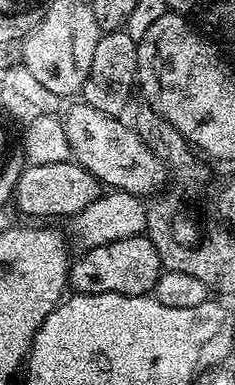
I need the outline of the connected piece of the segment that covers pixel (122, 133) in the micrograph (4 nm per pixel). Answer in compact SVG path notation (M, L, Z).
M85 103L77 104L68 111L66 109L60 117L70 157L83 165L103 186L119 189L122 192L119 194L140 198L157 194L168 181L168 173L159 154L149 144L145 145L141 135L129 129L122 119L104 115L104 111L96 111L96 107Z

